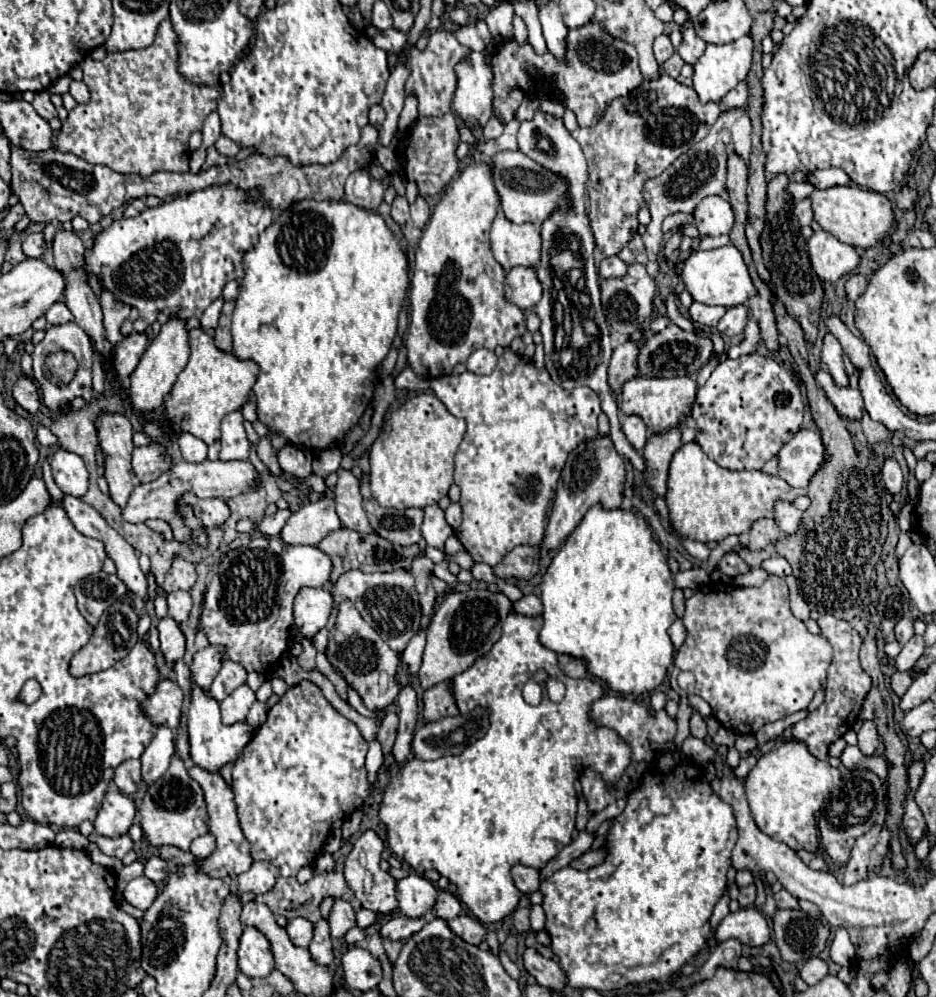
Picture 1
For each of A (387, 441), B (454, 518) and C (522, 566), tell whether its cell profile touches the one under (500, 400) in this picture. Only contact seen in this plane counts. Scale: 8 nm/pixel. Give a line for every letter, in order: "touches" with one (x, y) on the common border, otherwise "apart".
A: touches (455, 416)
B: touches (461, 516)
C: touches (512, 549)

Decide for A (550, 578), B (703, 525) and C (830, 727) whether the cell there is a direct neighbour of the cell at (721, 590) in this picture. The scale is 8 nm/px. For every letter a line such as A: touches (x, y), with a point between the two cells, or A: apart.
A: touches (671, 664)
B: apart
C: touches (831, 657)

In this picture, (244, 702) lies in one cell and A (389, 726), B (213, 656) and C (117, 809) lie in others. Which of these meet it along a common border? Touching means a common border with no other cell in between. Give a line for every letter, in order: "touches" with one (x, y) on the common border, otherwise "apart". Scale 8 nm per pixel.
A: apart
B: apart
C: apart

